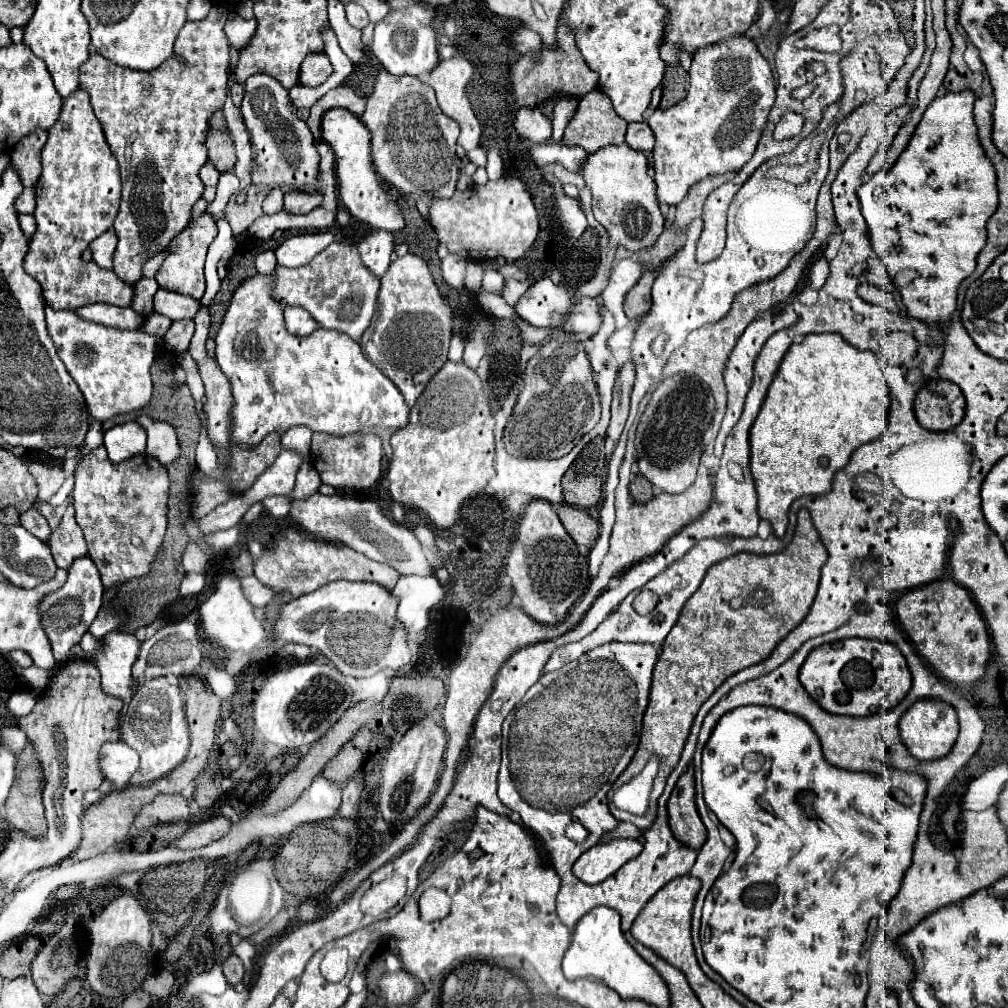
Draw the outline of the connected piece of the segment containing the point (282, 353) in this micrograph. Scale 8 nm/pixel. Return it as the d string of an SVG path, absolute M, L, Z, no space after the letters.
M253 276L253 278L247 278L233 294L233 300L231 300L231 306L223 318L223 324L221 324L221 330L217 332L215 336L215 342L217 342L217 364L221 366L221 370L227 374L229 382L231 382L231 388L233 388L233 396L235 396L235 404L233 404L233 432L231 432L231 440L239 446L255 446L259 444L269 432L273 430L279 430L279 432L285 432L287 428L295 426L295 424L305 424L309 426L311 430L315 432L327 432L327 434L333 434L333 436L345 436L345 434L353 434L353 432L361 432L363 428L369 428L369 426L381 426L381 428L393 428L393 430L401 430L407 426L409 422L409 408L403 400L401 394L387 394L387 376L383 376L367 358L365 354L361 352L361 346L359 342L351 340L347 334L339 334L335 330L323 330L323 328L317 328L311 336L305 336L305 338L297 338L297 336L291 336L287 330L285 330L285 322L283 322L283 306L279 306L275 300L271 300L269 292L273 288L273 276Z

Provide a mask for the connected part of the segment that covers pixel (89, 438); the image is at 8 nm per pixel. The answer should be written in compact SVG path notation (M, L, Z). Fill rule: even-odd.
M92 420L89 431L86 434L85 447L80 457L86 456L91 450L101 446L103 444L103 431L102 423L97 420Z

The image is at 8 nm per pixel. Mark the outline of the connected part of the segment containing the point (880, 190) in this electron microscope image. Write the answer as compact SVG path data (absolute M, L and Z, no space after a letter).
M947 92L935 98L921 122L915 128L913 138L901 152L897 162L871 176L869 182L859 186L861 212L867 220L871 232L873 250L883 260L889 278L895 278L903 270L913 270L917 276L907 284L899 286L903 304L907 306L907 316L925 322L929 328L947 332L951 316L955 312L957 288L973 274L977 254L985 246L985 224L997 208L997 184L993 164L985 158L985 152L977 138L977 128L973 122L973 92Z

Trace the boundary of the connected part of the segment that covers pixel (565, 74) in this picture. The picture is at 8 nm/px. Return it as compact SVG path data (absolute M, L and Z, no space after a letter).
M559 24L559 48L543 48L543 56L539 56L539 64L531 64L527 56L521 56L515 64L511 64L509 92L515 96L517 106L539 106L541 102L553 98L557 92L567 92L577 98L597 88L597 76L583 64L583 56L579 48L575 48L575 40L571 32L563 24Z

